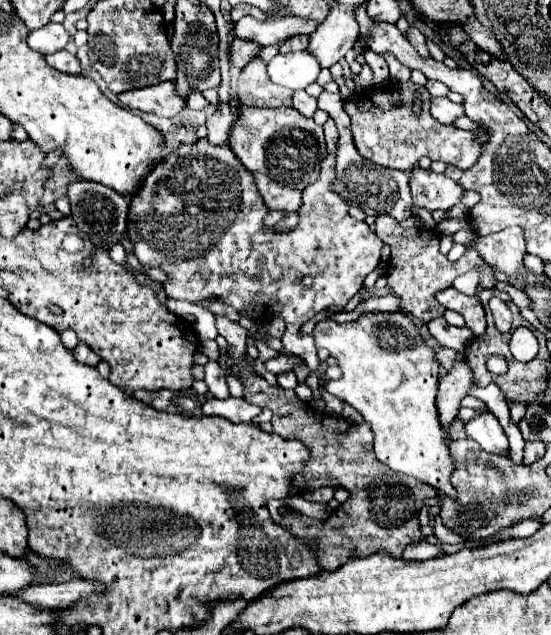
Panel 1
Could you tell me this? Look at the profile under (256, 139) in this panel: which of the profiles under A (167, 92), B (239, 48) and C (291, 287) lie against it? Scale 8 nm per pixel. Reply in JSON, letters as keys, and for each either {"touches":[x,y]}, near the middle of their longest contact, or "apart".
{"A":"apart","B":"apart","C":{"touches":[321,161]}}

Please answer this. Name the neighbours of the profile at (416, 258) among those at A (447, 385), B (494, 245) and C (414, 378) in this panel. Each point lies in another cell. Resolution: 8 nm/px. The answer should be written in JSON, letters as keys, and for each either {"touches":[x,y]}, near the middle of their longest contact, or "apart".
{"A":"apart","B":{"touches":[481,257]},"C":{"touches":[407,313]}}

